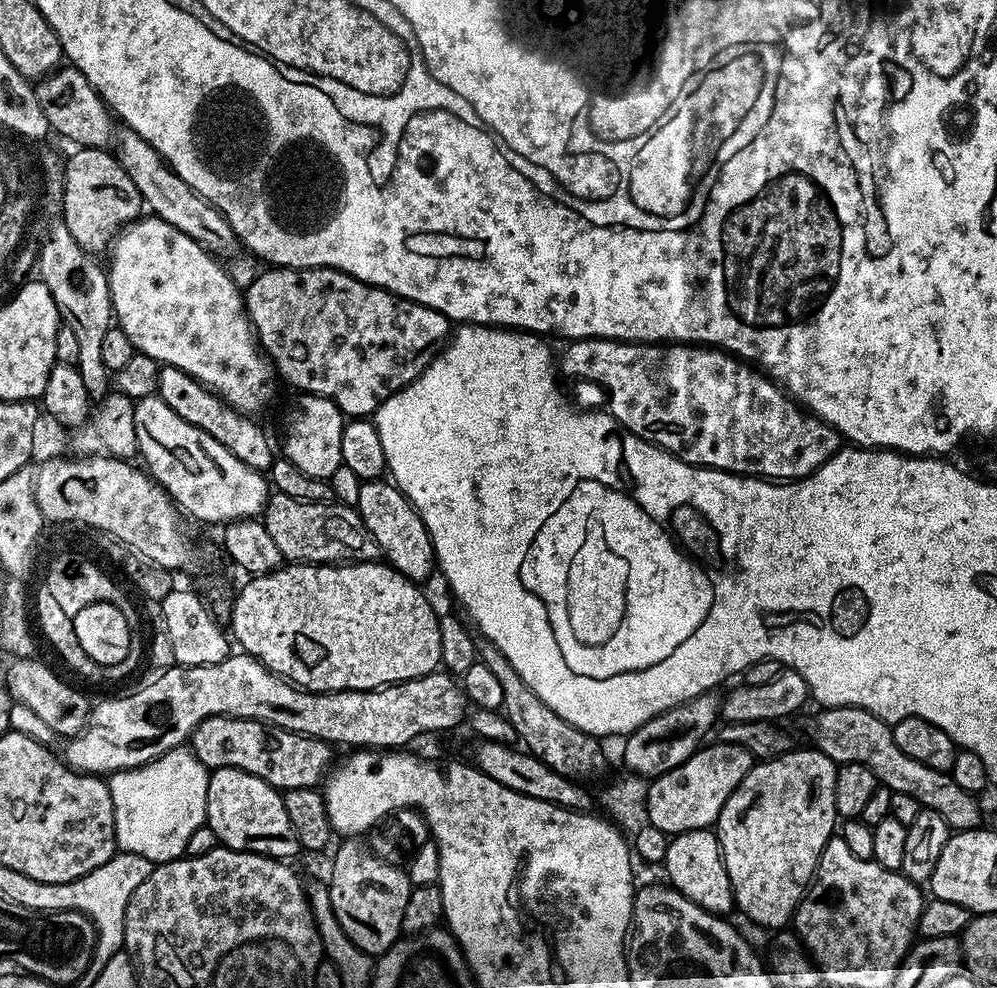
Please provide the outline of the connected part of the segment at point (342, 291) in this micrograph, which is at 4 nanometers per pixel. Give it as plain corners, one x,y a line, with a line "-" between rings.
272,266
267,270
269,272
261,271
257,274
252,284
248,288
243,289
242,292
244,309
248,312
248,320
252,324
252,331
255,332
264,355
272,361
275,375
283,383
285,380
290,387
297,388
297,393
321,396
330,402
334,402
340,407
340,411
344,413
345,417
371,417
380,409
382,402
386,402
386,398
390,398
395,392
410,386
410,382
417,380
430,366
430,362
434,357
444,351
444,346
450,339
450,321
447,316
444,316
438,310
434,310
430,306
422,306
413,300
404,300
400,296
395,296
392,292
387,292
384,288
362,282
358,278
354,278
337,268
286,268
283,266

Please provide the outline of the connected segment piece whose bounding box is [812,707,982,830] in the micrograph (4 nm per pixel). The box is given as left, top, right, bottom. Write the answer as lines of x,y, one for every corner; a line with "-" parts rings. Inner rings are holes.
825,707
812,720
812,740
816,743
813,744
815,751
826,754
837,766
841,764
861,764
875,774
877,781
883,787
898,794
910,794
914,798
918,798
921,808
929,808
934,810
934,814
942,814
942,818
946,818
949,829
963,830
981,827
980,804
976,801
979,799
973,793
962,790
962,786
958,786
958,782
954,782
951,772
922,766
922,762
914,762
914,758
910,758
910,754
902,754
902,750
898,750
898,742
894,742
891,727
885,720
878,719
873,712
868,712
865,708

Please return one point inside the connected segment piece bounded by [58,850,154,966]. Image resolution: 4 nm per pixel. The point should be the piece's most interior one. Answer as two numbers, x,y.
107,889

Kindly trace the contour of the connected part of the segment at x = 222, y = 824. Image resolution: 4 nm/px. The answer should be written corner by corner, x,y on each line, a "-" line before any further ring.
217,768
208,777
208,814
206,824
212,828
219,843
235,852
257,852
259,856
270,856
287,861
288,856
301,851
298,838
286,818
284,797
271,784
249,772
240,772
236,768

